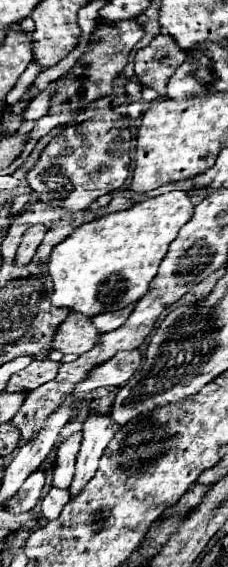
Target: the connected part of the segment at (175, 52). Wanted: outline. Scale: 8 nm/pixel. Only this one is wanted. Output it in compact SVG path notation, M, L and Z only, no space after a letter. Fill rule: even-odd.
M159 34L149 46L135 54L135 76L141 84L153 88L157 94L165 94L165 82L175 72L173 68L183 62L187 52L179 48L173 36Z

